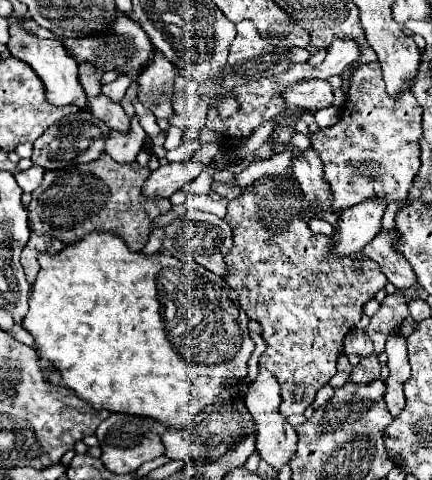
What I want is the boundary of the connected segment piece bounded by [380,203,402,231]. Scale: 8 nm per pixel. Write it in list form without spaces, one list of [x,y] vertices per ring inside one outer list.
[[[392,203],[392,205],[388,205],[388,209],[384,211],[384,217],[382,217],[382,229],[380,229],[380,231],[390,231],[390,229],[394,227],[394,215],[396,215],[396,211],[398,211],[400,205],[402,205],[402,203]]]

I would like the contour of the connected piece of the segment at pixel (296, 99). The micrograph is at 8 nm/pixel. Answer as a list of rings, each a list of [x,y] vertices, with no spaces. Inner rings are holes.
[[[302,81],[290,89],[286,89],[284,99],[290,107],[298,107],[298,109],[324,109],[332,105],[332,87],[328,81]]]

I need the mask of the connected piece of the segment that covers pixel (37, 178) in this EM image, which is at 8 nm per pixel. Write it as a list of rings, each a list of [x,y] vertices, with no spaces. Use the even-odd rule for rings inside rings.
[[[32,165],[32,167],[26,169],[26,171],[18,171],[14,177],[16,177],[16,181],[18,181],[18,185],[22,187],[24,193],[32,193],[32,191],[42,183],[44,169]]]

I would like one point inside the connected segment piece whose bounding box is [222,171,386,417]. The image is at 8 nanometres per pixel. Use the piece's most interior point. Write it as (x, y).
(306, 302)

